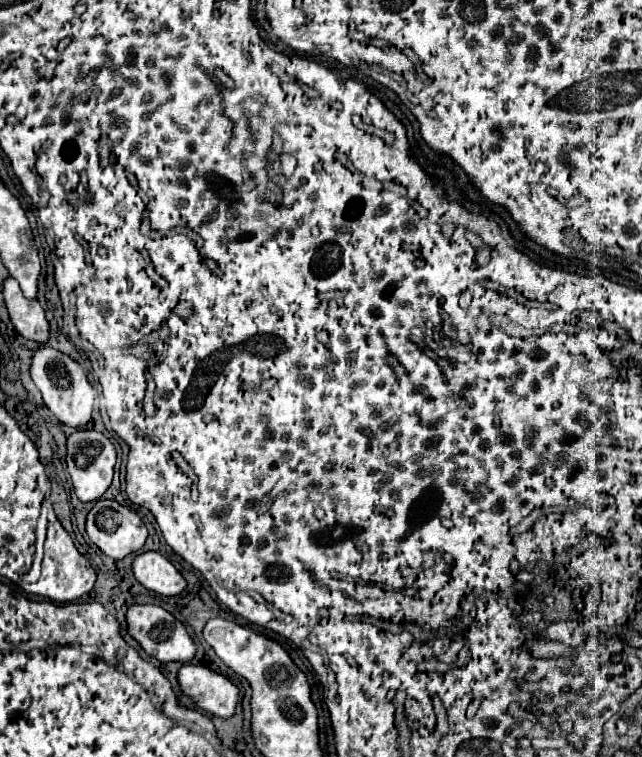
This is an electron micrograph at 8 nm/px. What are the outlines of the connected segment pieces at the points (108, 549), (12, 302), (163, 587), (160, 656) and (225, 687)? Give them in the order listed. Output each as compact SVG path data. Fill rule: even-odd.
M115 500L95 502L95 506L91 508L91 512L87 516L87 534L89 534L91 542L95 546L99 546L99 550L113 560L123 560L127 554L141 550L147 540L147 528L145 528L143 520L133 510L117 504Z
M13 278L5 280L3 286L7 310L11 316L11 322L15 330L37 344L43 344L49 340L49 320L45 318L45 310L37 300L29 300L21 294L19 284Z
M143 552L133 562L135 578L151 592L161 596L179 596L187 582L179 570L159 552Z
M133 604L127 610L127 622L129 622L129 634L141 644L141 648L149 656L157 658L159 662L189 662L189 660L193 660L193 656L197 652L193 638L185 630L185 626L175 616L171 616L167 610L163 610L161 606Z
M185 664L179 670L181 690L191 696L199 708L221 718L231 718L237 708L239 688L225 676L201 664Z

